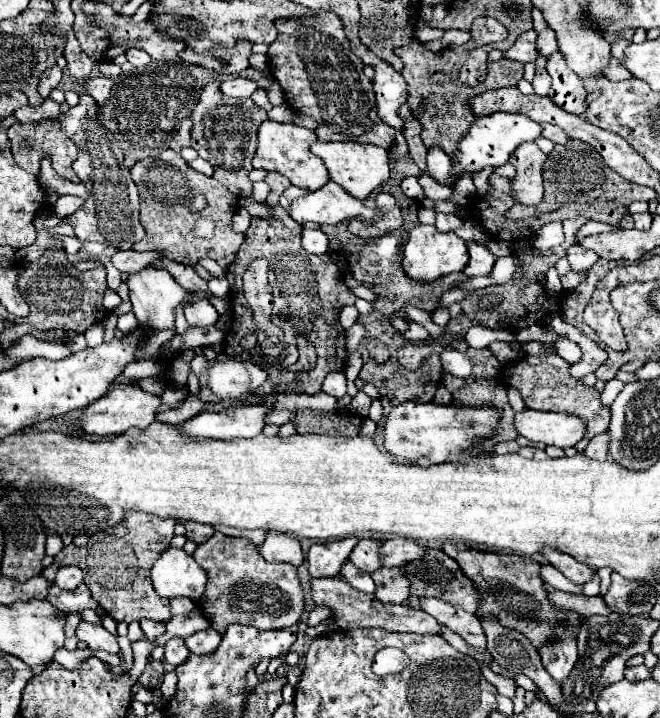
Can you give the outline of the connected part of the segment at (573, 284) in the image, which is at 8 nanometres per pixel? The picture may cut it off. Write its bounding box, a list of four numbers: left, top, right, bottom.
[560,271,586,291]

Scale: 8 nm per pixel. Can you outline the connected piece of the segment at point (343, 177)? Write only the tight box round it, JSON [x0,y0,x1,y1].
[311,142,389,200]

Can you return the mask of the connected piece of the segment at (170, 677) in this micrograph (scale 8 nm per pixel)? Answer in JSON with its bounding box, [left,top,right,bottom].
[160,671,177,700]

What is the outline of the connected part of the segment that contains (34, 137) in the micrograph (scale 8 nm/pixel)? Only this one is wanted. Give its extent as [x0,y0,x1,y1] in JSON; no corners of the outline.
[7,122,79,182]

